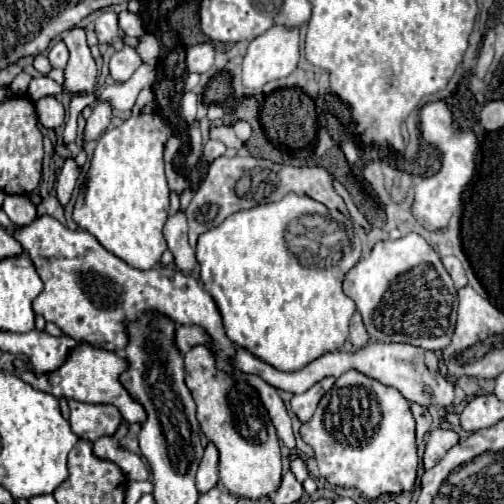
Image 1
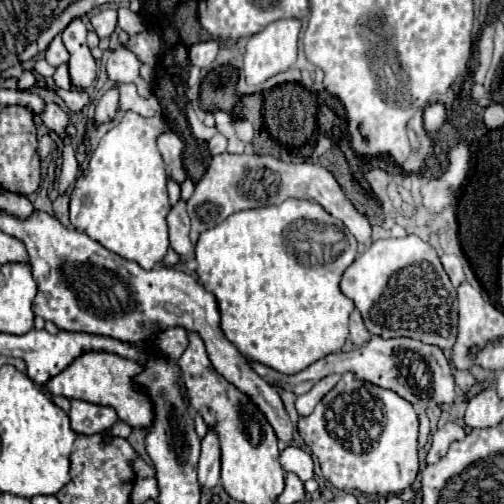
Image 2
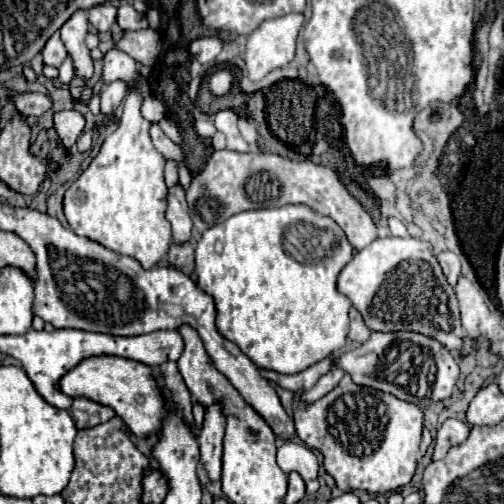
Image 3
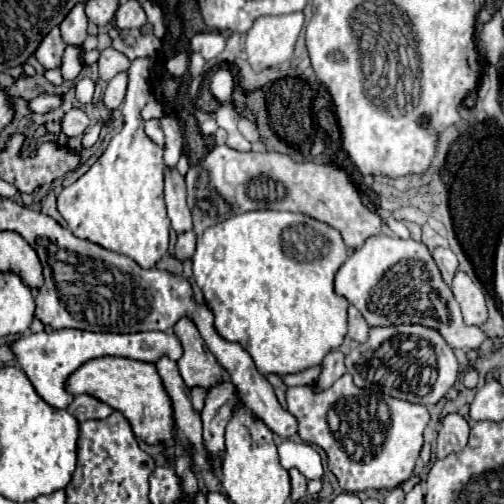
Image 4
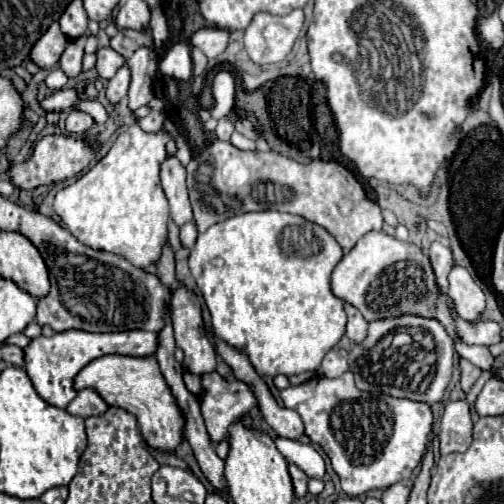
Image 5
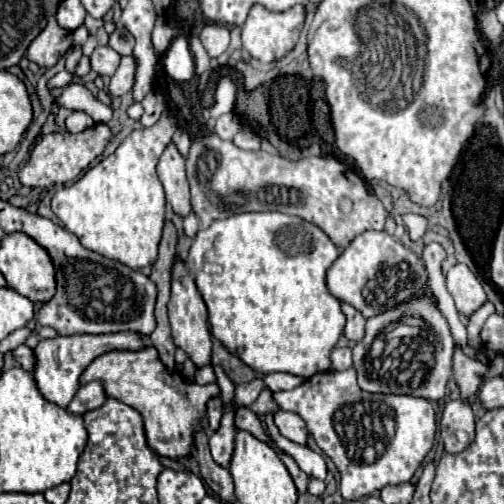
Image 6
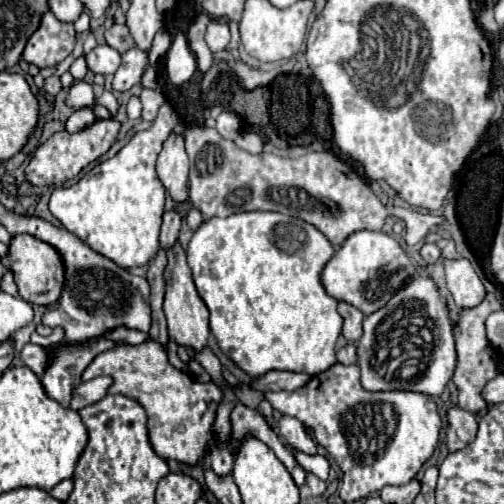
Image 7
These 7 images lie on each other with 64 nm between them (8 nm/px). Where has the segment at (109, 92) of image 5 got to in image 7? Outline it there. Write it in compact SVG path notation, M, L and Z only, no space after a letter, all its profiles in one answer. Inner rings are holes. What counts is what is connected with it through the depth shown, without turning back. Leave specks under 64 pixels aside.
M130 48L126 54L122 54L122 64L114 76L114 90L130 90L136 86L148 66L148 52L140 52L140 48Z

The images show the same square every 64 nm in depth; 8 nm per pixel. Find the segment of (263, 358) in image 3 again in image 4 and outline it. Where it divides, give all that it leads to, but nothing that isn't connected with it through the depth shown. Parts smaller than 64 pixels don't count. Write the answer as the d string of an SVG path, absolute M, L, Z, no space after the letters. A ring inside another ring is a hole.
M258 210L244 212L210 226L196 244L196 252L192 256L192 270L194 280L214 314L216 332L228 342L238 342L252 356L260 374L284 376L318 366L330 350L342 344L346 336L348 300L334 292L332 280L346 258L346 246L332 226L318 220L314 220L312 226L312 218L304 214ZM294 236L320 238L310 238L310 242L304 244L304 240ZM304 246L320 250L322 254L302 254Z

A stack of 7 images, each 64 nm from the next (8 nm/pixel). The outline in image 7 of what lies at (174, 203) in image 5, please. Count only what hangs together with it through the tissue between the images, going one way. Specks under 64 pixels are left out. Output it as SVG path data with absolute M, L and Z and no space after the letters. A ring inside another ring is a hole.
M170 132L170 136L164 140L162 152L158 154L156 170L170 196L176 202L184 202L188 198L188 154L184 150L184 138L180 134Z

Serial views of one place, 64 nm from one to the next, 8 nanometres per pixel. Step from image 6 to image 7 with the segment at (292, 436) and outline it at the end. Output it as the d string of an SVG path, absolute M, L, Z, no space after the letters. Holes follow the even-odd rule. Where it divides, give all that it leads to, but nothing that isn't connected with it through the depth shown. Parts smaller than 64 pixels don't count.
M282 416L282 420L278 422L278 434L296 452L304 452L310 456L318 454L316 442L310 438L310 434L306 432L306 426L300 420L296 420L292 416Z

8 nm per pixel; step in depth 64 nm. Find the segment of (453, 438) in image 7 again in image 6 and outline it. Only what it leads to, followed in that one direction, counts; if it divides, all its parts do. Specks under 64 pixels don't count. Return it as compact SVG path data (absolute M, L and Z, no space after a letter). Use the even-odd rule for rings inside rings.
M462 400L448 402L440 426L446 452L456 454L468 448L474 440L474 414L471 405Z

